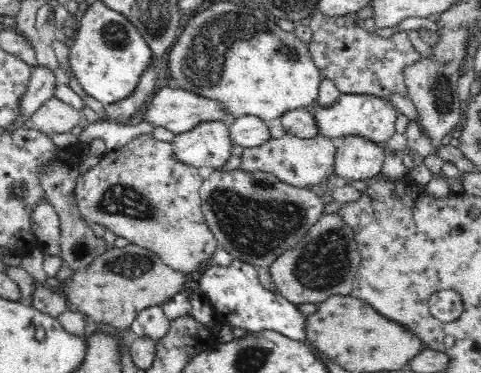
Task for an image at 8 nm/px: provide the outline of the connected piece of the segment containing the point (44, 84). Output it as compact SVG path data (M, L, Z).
M43 65L33 67L28 89L20 100L21 113L23 113L24 125L29 124L31 115L40 109L46 101L56 97L55 91L58 81L54 72Z

